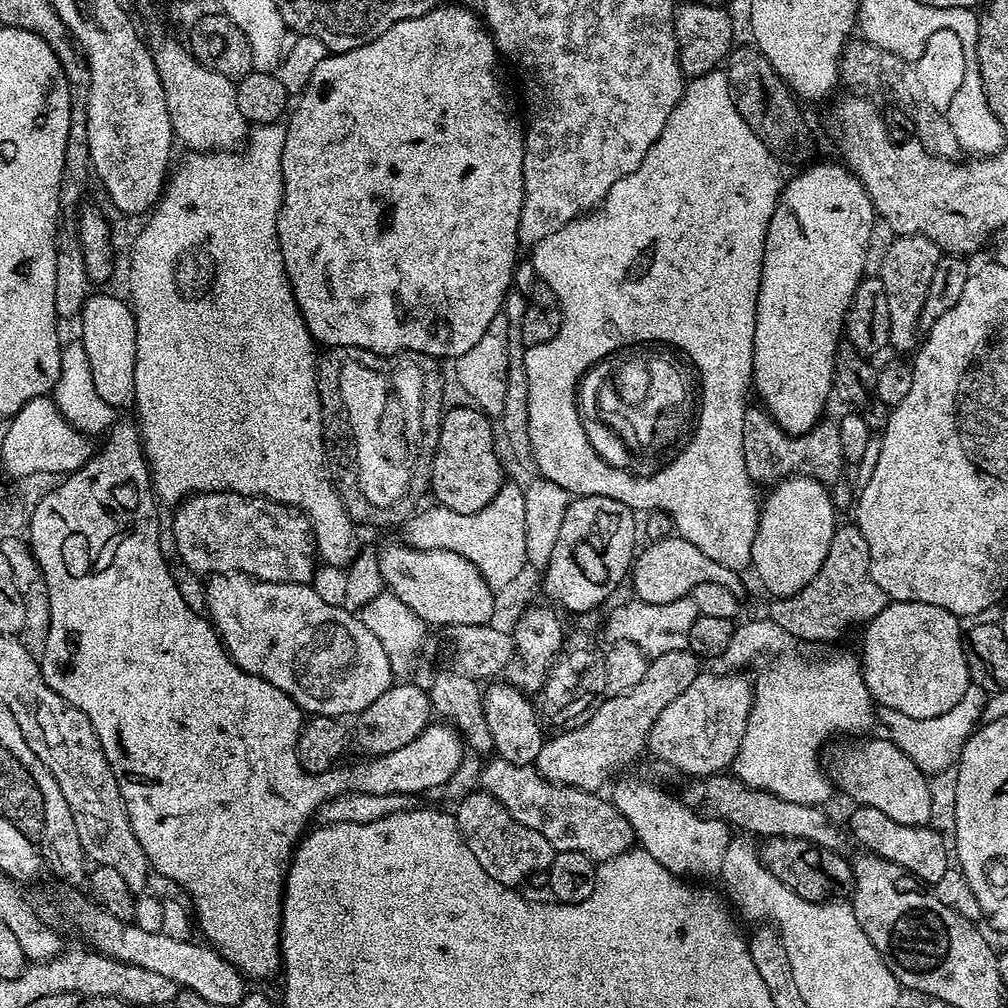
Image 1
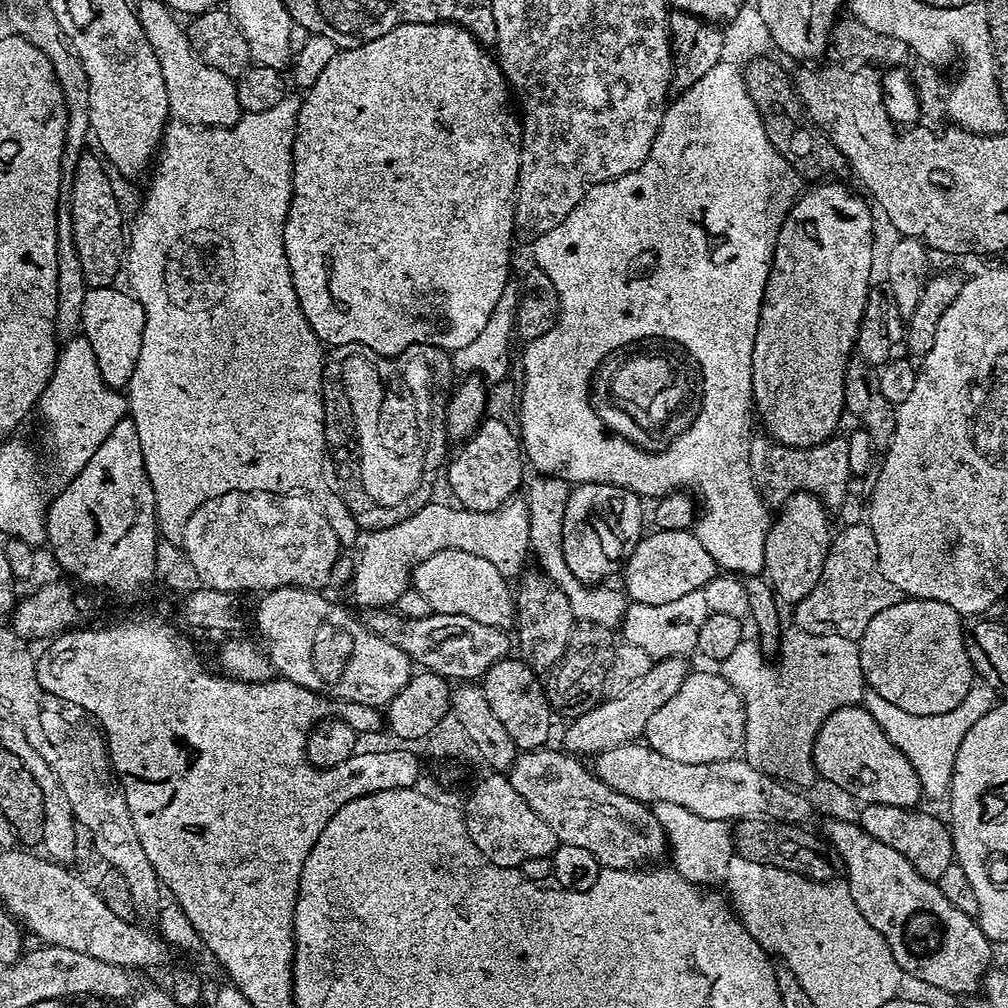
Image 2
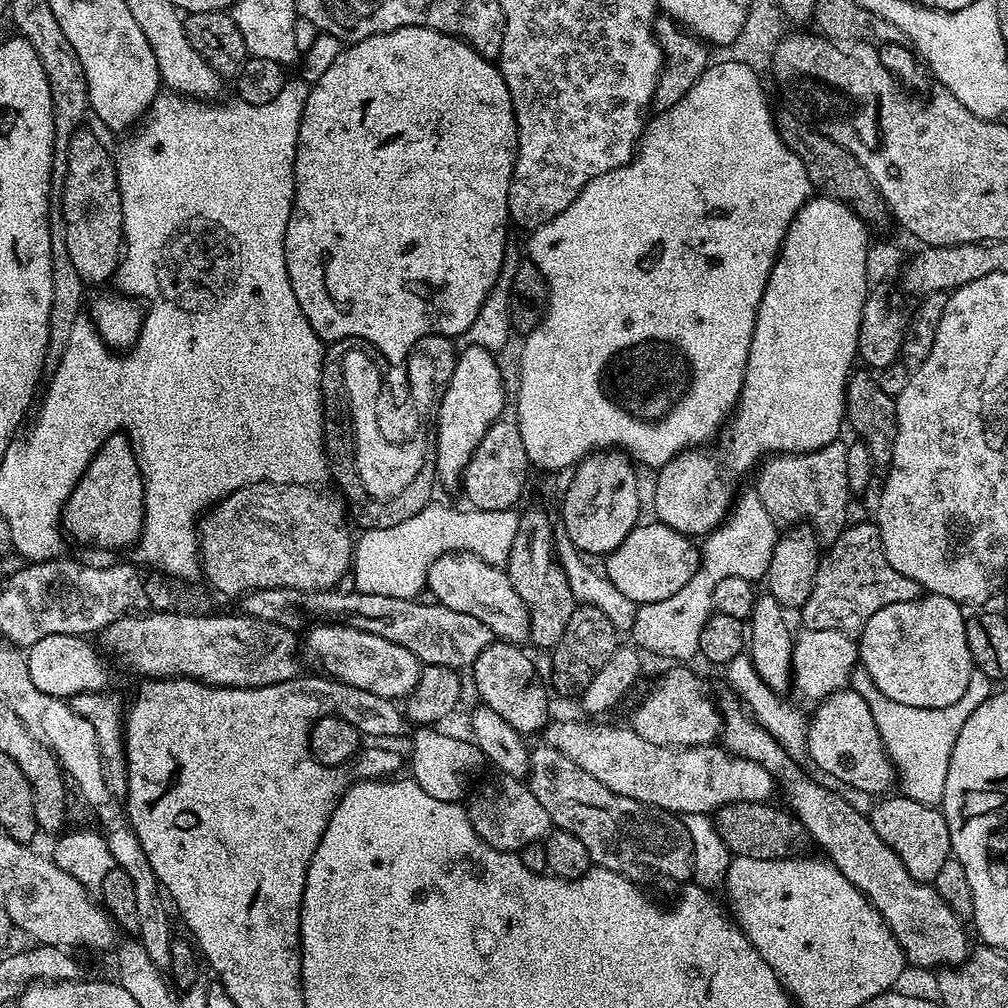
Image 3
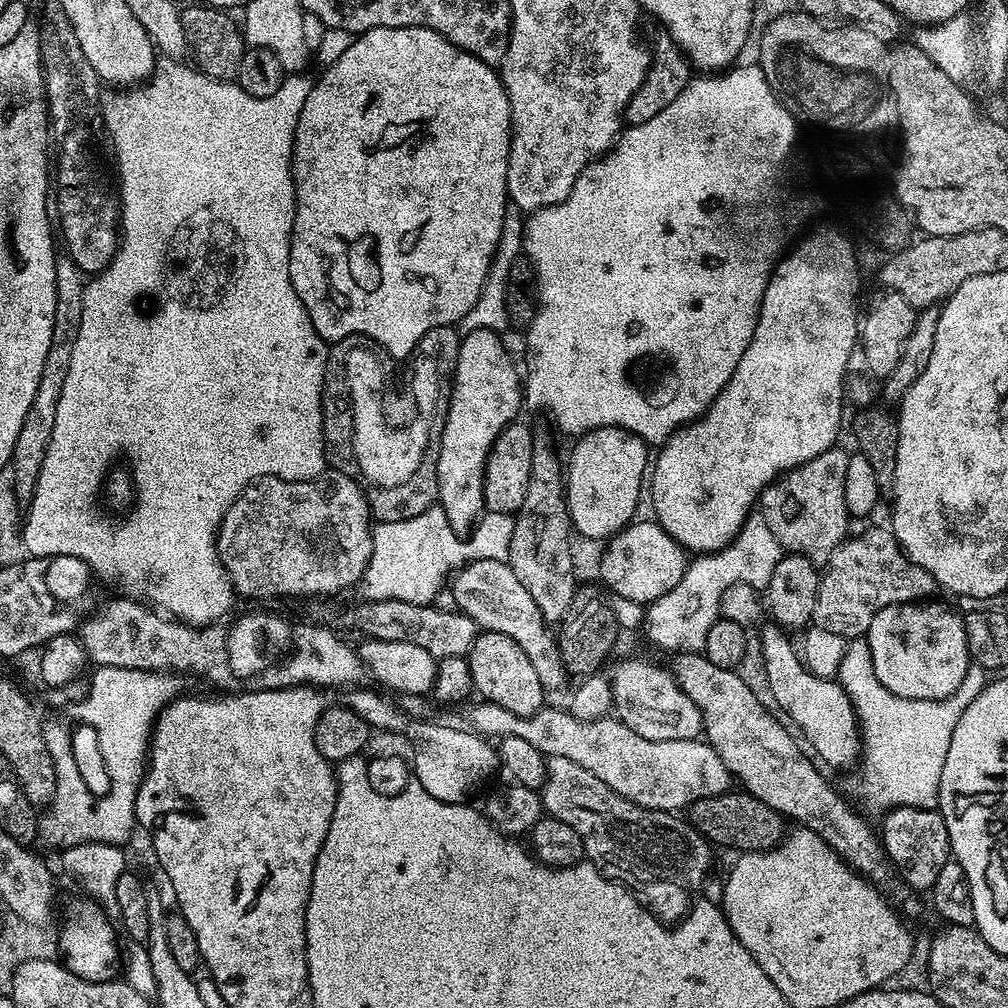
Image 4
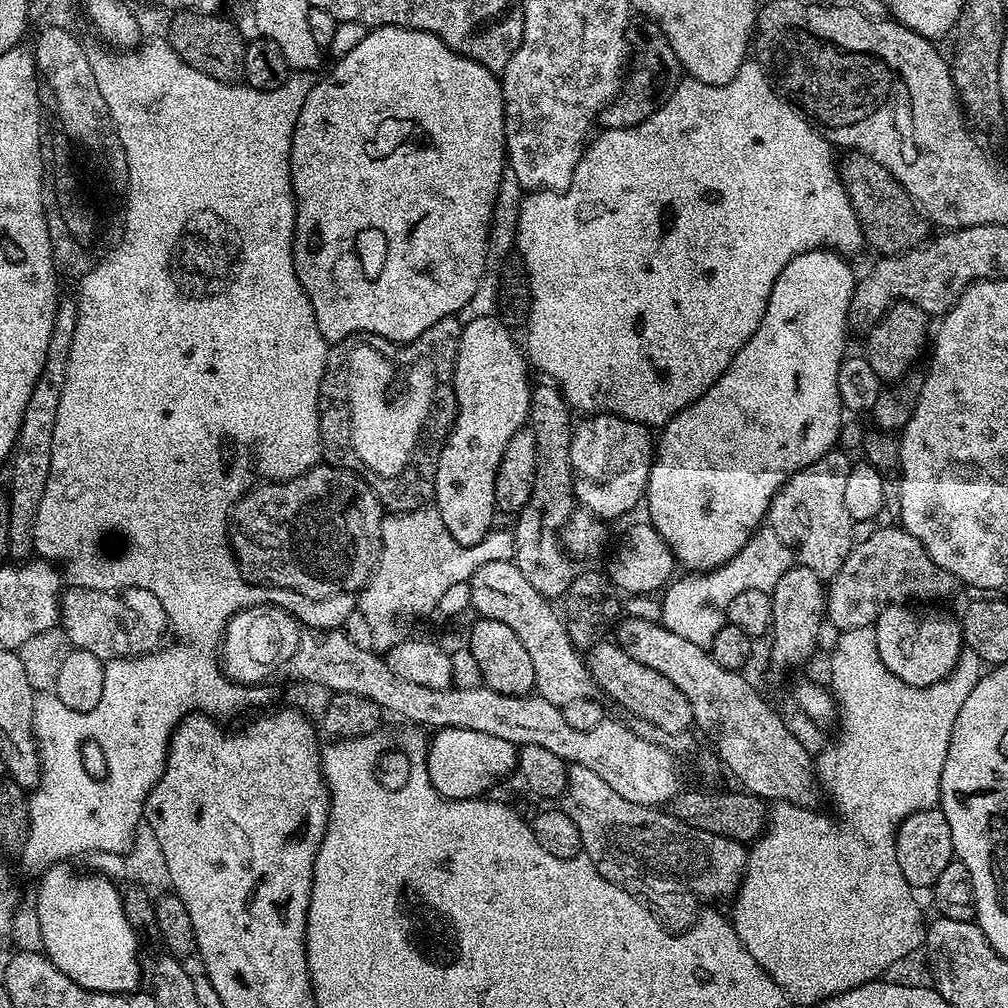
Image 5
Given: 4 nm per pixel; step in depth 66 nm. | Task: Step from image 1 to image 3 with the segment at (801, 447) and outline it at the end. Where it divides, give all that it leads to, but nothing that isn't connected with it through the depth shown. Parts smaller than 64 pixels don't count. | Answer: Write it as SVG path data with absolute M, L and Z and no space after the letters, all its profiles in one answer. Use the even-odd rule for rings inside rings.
M837 440L814 452L775 453L759 465L754 490L758 498L762 498L762 506L766 506L766 514L770 514L777 529L791 530L807 521L815 535L825 536L825 541L831 542L840 537L850 520L847 453L847 445Z

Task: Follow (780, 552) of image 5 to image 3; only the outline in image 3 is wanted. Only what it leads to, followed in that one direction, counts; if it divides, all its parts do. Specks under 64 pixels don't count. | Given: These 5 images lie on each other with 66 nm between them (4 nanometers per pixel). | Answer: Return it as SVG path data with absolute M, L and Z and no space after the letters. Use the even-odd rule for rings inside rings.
M748 490L735 497L728 517L709 532L702 540L700 568L692 581L683 586L665 601L645 604L645 612L637 608L630 636L637 640L645 653L653 652L656 656L665 656L672 662L688 662L700 651L700 635L702 626L712 615L712 585L722 578L746 578L753 582L763 581L768 575L770 558L774 554L774 546L778 539L776 523L766 514L766 506L762 506L762 498L758 498L755 490Z

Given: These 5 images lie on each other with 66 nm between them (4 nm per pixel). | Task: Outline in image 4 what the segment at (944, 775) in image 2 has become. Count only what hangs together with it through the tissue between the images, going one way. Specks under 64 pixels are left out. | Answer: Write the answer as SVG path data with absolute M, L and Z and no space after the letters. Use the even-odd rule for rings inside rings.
M852 638L845 643L842 662L838 673L838 681L849 696L856 718L859 720L859 733L862 741L862 755L858 760L860 781L856 784L856 792L864 799L868 808L877 814L883 814L890 808L936 808L940 802L940 783L942 782L942 766L946 763L946 750L950 750L950 737L954 735L954 726L958 726L958 718L962 718L962 710L978 698L986 683L985 669L979 664L969 663L958 690L945 700L911 700L898 698L898 694L890 694L882 682L878 682L878 674L874 674L874 660L870 658L870 646L867 639Z

